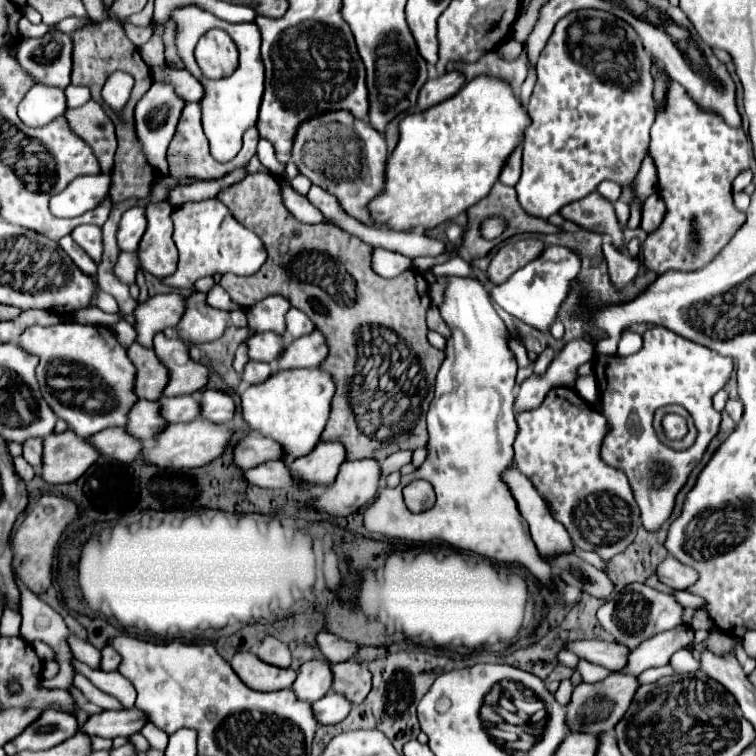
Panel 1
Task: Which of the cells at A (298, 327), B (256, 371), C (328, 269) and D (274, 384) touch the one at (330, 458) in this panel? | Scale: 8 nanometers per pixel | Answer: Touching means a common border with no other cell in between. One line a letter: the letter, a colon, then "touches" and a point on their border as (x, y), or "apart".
A: apart
B: apart
C: touches (338, 442)
D: touches (306, 453)

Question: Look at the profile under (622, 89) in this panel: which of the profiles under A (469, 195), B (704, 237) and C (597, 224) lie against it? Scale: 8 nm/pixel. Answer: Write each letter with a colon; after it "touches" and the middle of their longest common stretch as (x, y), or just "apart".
A: touches (528, 125)
B: touches (650, 131)
C: touches (576, 201)

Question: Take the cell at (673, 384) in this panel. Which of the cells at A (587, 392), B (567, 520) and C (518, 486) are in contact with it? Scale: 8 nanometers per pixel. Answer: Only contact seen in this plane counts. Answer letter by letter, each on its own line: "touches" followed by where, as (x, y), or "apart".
A: touches (597, 385)
B: touches (617, 467)
C: apart

